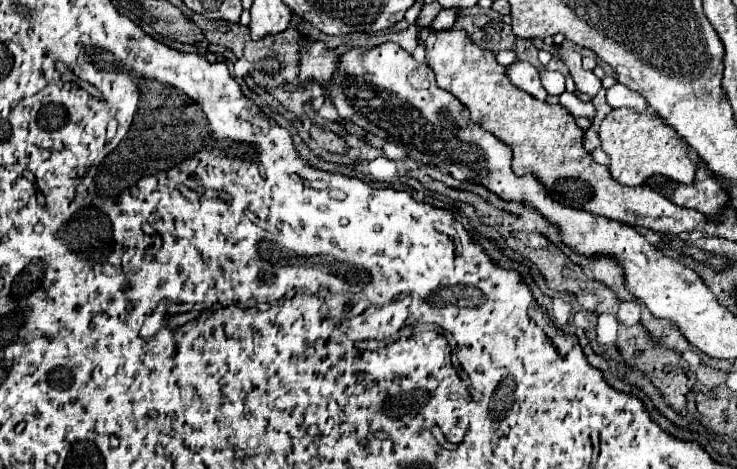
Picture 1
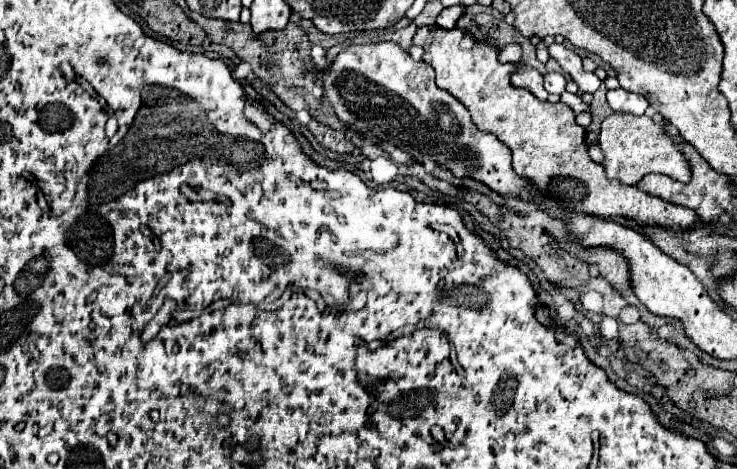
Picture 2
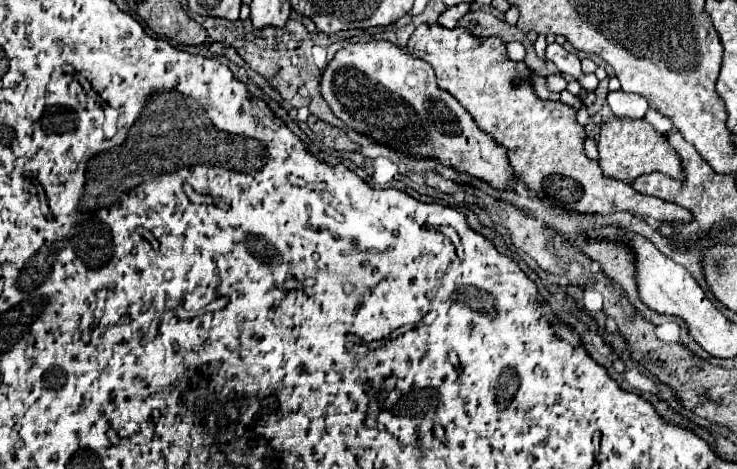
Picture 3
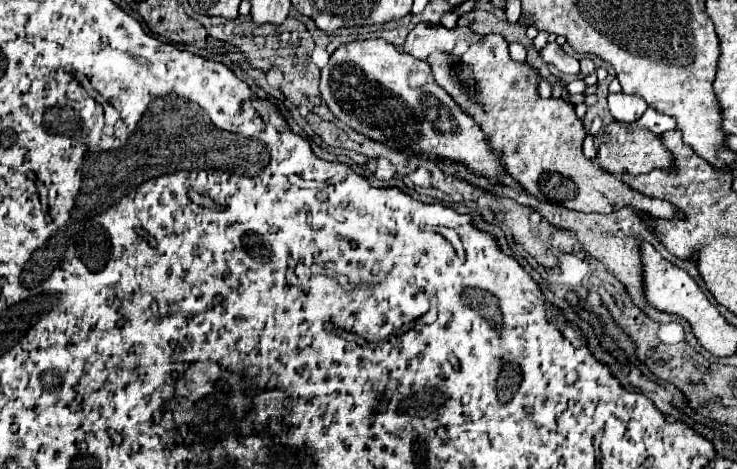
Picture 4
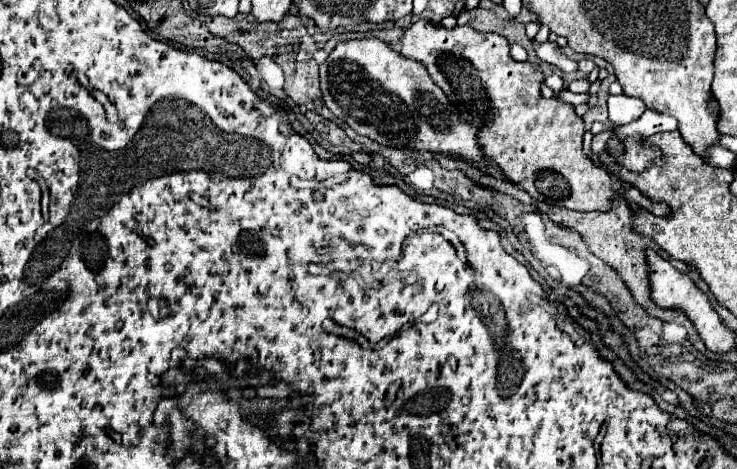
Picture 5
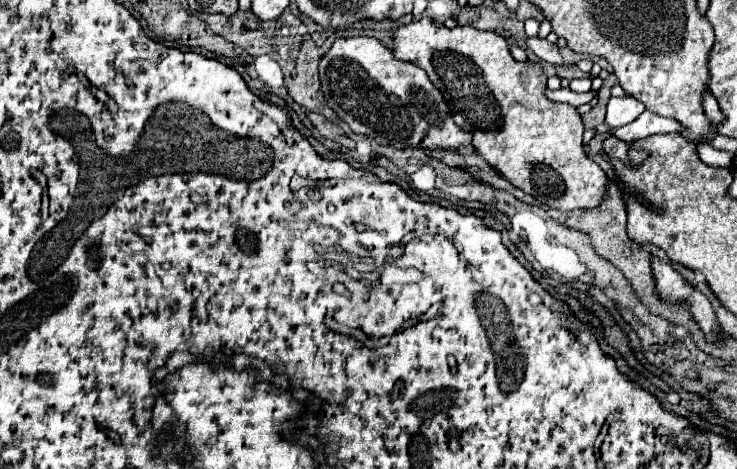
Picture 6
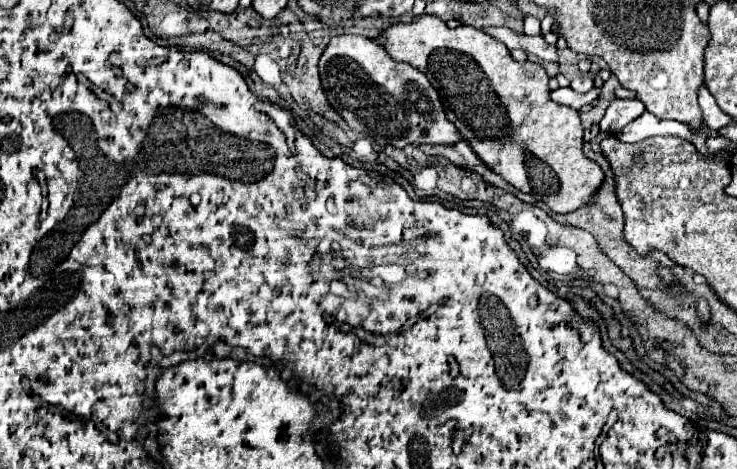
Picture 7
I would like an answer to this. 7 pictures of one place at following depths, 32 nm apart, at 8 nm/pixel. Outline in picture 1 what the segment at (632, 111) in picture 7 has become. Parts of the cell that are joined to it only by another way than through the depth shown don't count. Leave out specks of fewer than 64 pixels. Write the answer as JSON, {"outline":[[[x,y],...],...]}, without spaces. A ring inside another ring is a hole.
{"outline":[[[620,82],[606,90],[606,100],[608,100],[608,104],[610,104],[612,108],[636,108],[636,110],[640,110],[640,112],[642,112],[644,108],[648,108],[646,100],[644,100],[638,92],[626,88],[626,86],[620,84]]]}

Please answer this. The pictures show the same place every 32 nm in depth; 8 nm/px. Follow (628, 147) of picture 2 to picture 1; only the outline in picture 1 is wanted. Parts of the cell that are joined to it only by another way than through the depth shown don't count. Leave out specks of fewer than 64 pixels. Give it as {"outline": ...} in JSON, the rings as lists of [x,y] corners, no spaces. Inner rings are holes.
{"outline":[[[632,108],[612,110],[600,124],[602,150],[612,158],[612,178],[626,186],[640,186],[652,176],[668,176],[678,184],[692,184],[698,170],[698,156],[690,150],[684,138],[664,122],[658,114],[648,110],[636,112]]]}

